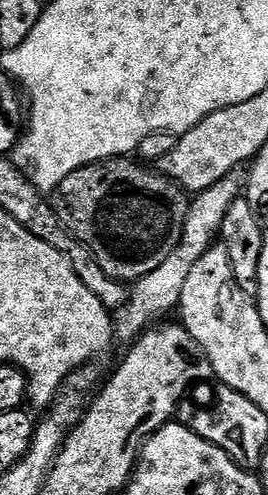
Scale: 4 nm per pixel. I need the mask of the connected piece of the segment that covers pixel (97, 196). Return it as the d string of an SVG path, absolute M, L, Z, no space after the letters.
M121 156L83 166L78 172L70 172L54 192L56 214L65 228L93 254L106 276L123 284L139 282L178 248L190 205L189 195L179 184L169 182L165 174L139 161L132 161L136 160Z

